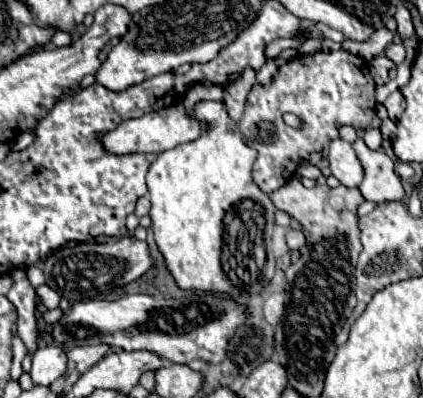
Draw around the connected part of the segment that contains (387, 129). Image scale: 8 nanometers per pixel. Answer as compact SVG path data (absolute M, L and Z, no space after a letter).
M384 107L384 118L380 118L383 122L381 123L379 129L382 133L383 139L385 140L394 140L397 133L397 126L394 122L389 121L388 113L386 108Z

